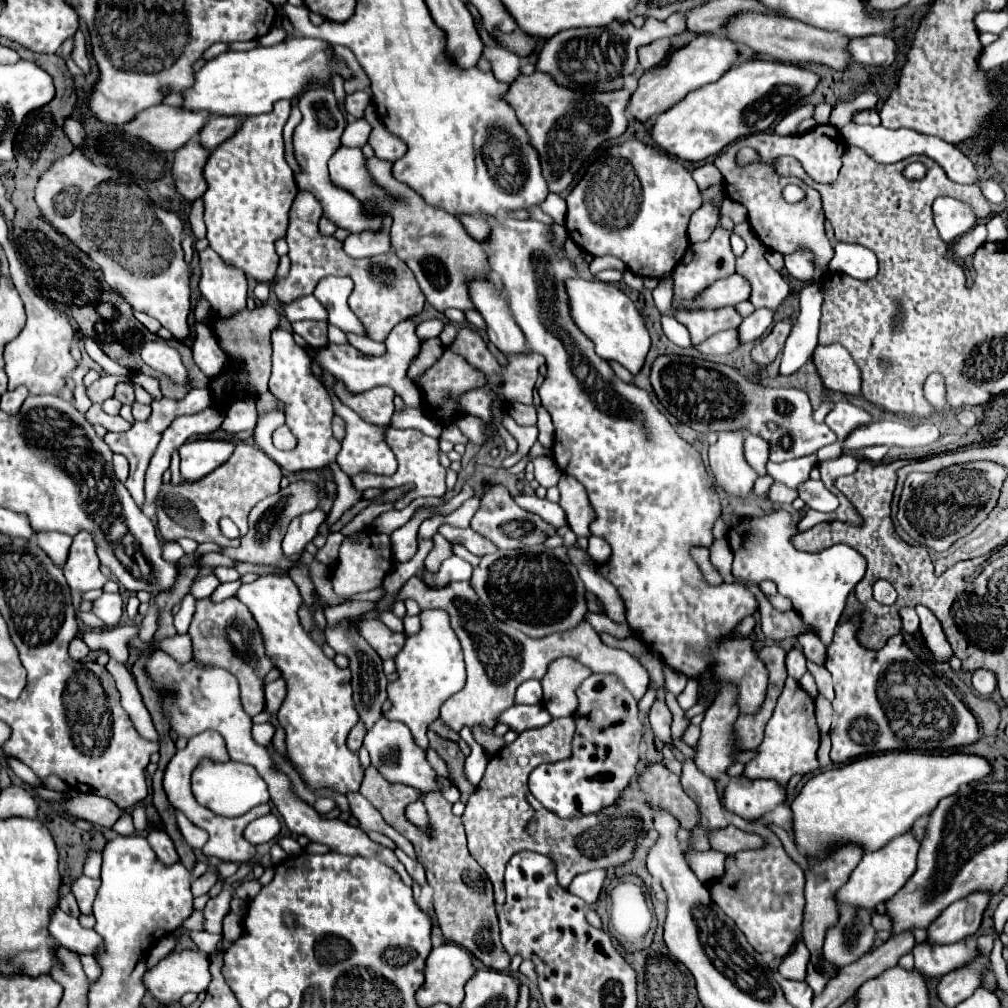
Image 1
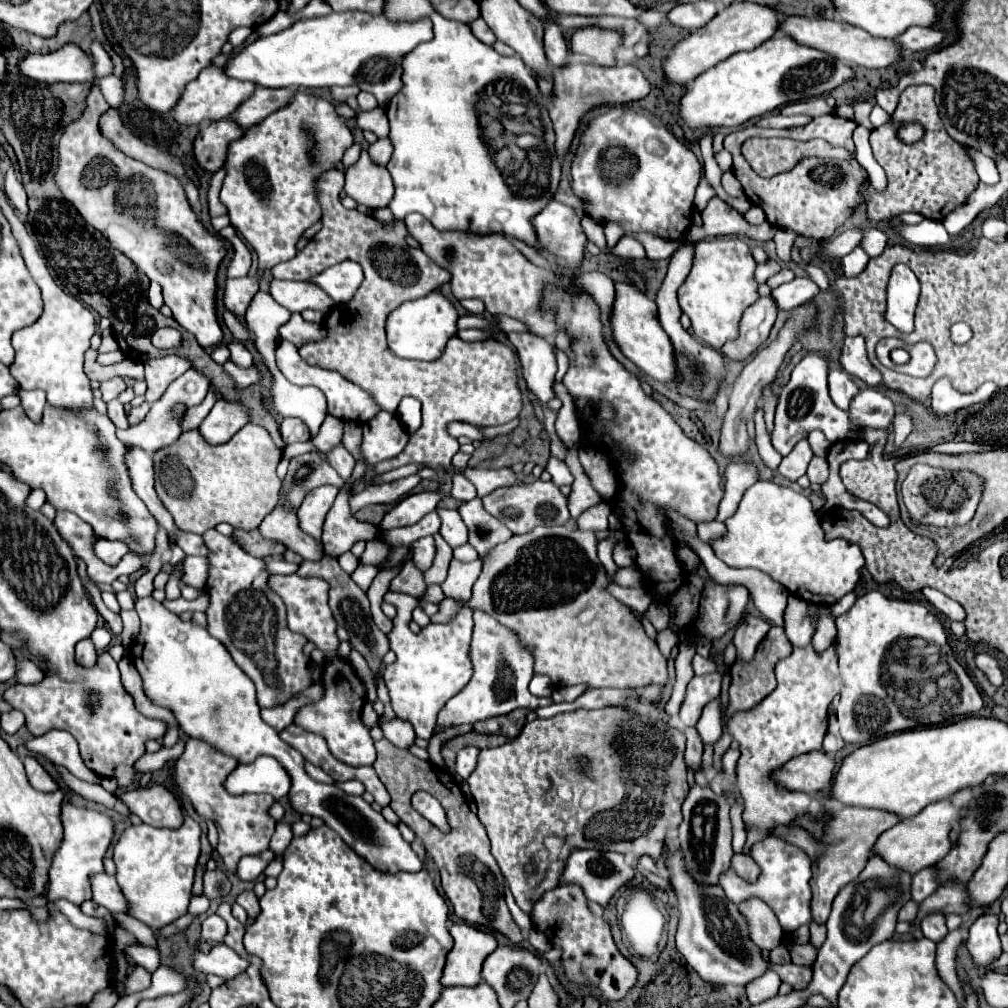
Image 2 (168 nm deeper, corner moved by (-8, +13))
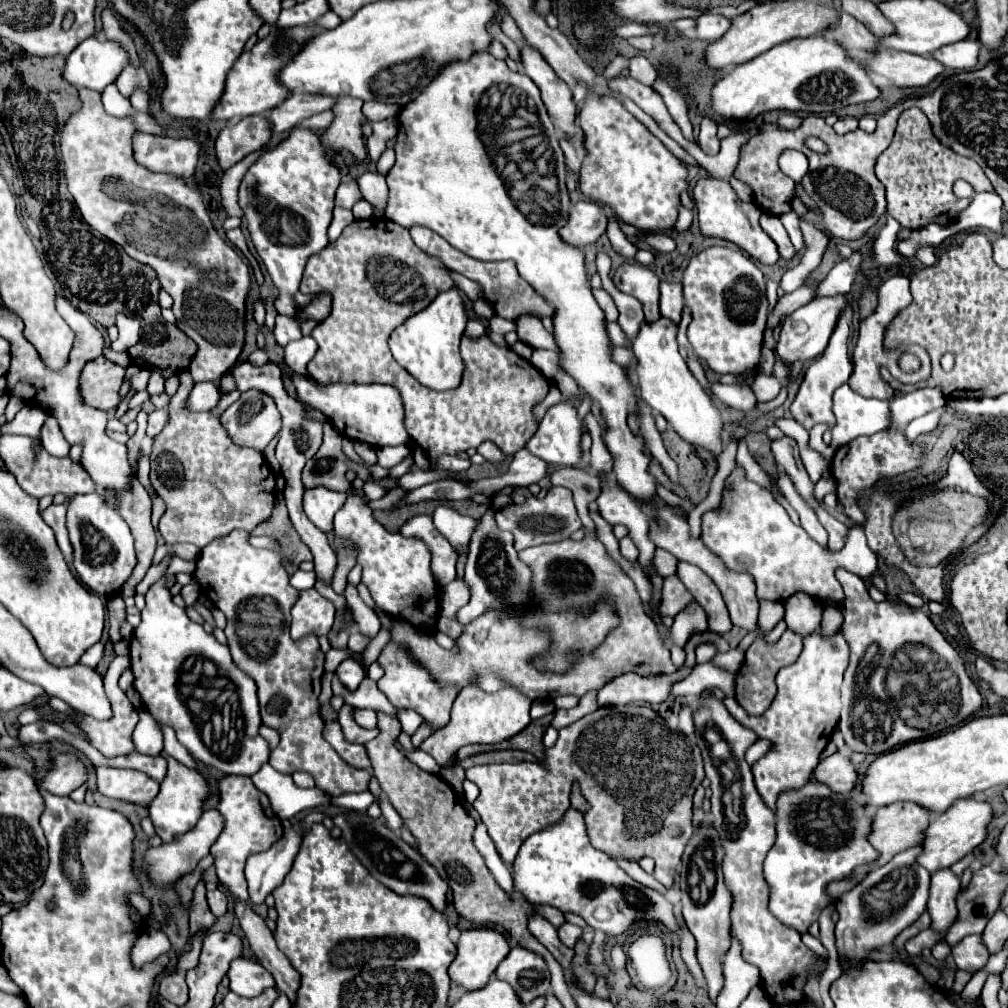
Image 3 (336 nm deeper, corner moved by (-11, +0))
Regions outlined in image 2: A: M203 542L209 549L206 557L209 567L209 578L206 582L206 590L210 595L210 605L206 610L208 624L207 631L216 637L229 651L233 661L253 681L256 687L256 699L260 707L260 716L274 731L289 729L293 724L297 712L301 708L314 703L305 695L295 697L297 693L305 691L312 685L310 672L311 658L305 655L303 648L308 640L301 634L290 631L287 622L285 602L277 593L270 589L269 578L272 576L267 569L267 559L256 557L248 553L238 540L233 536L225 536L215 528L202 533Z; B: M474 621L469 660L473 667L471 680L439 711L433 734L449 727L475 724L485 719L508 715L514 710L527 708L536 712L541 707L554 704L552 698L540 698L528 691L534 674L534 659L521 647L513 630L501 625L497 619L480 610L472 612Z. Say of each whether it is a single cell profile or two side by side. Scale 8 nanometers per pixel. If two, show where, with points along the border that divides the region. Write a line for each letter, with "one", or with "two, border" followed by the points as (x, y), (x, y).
A: two, border (294, 697), (276, 706), (260, 708)
B: one

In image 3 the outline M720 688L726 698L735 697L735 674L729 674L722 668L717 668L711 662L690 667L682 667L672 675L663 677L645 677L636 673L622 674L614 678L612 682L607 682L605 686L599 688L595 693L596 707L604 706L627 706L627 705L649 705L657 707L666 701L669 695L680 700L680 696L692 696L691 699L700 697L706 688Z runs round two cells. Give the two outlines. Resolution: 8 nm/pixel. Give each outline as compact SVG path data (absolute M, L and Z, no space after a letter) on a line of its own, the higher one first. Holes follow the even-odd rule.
M711 662L693 666L690 674L676 682L670 690L670 695L680 700L680 696L700 697L706 688L720 688L726 698L735 697L735 674L729 674L722 668L717 668Z
M682 667L674 674L663 677L645 677L636 673L622 674L596 691L596 707L635 704L657 707L669 697L671 687L686 678L691 669Z

